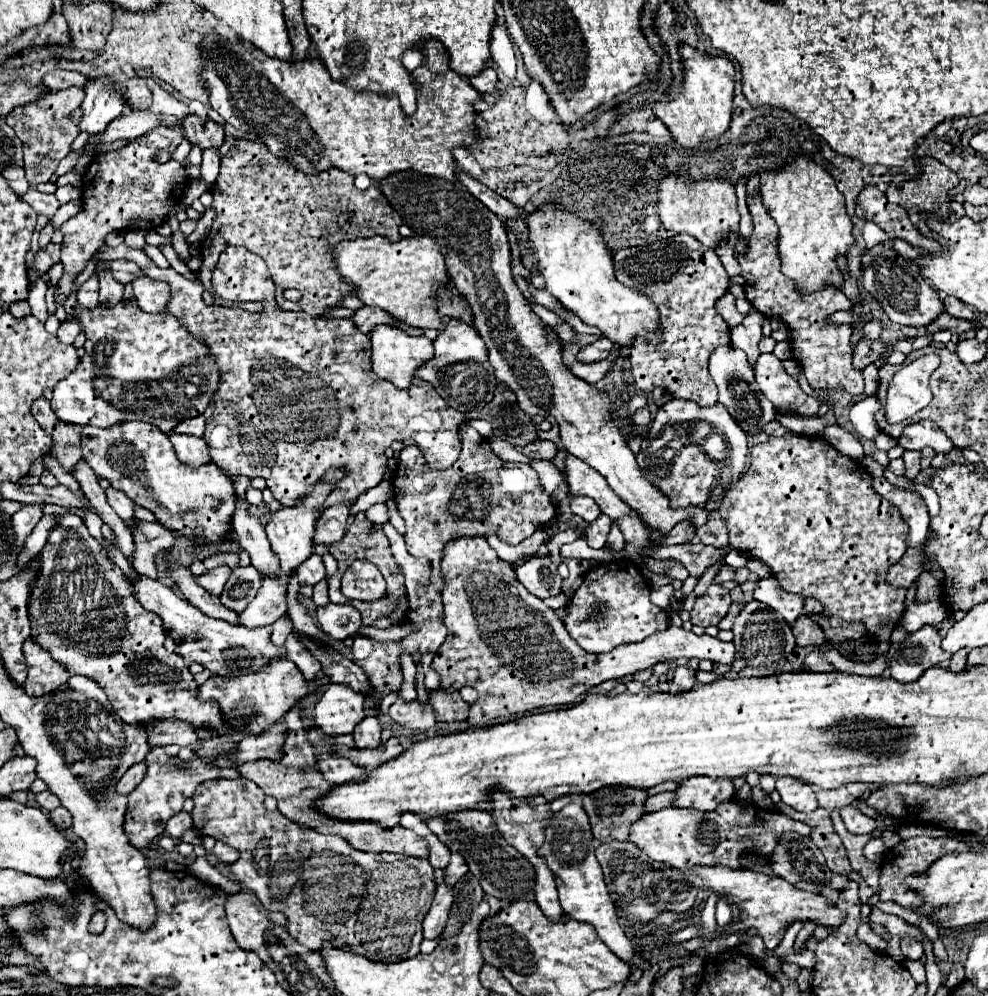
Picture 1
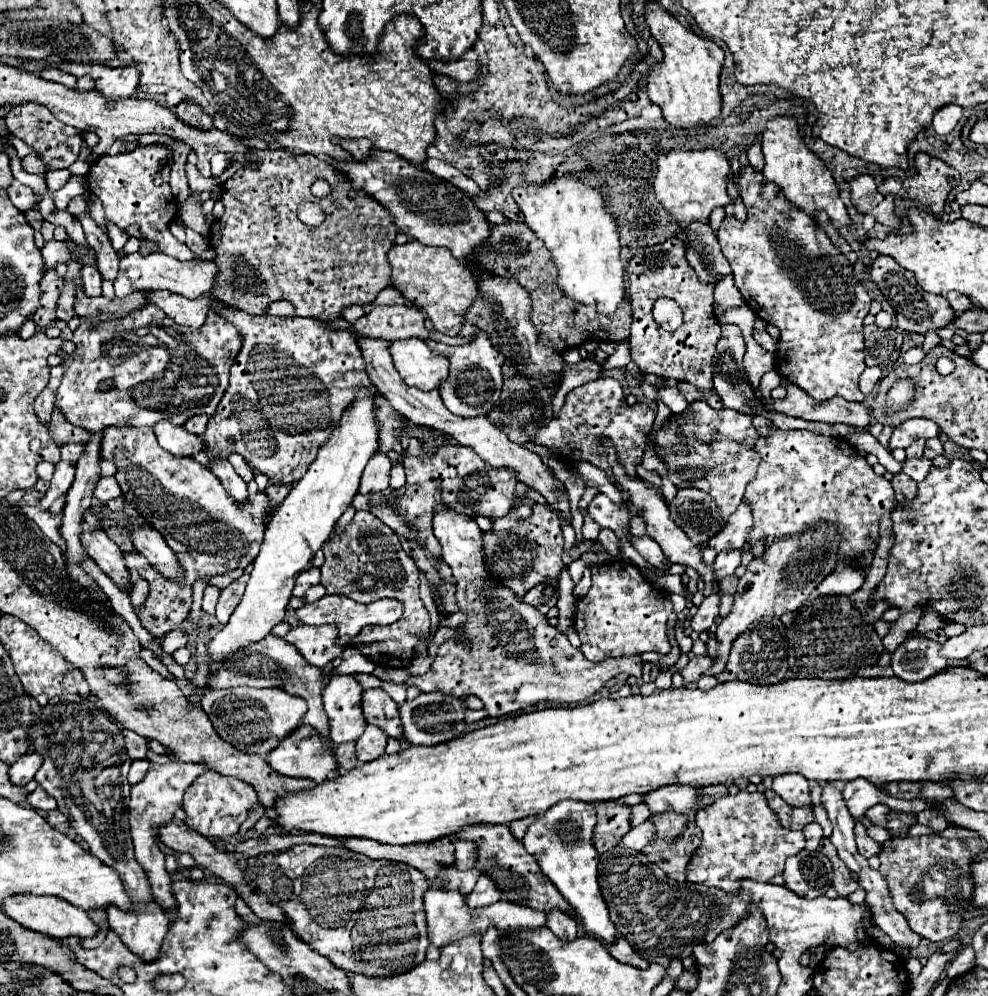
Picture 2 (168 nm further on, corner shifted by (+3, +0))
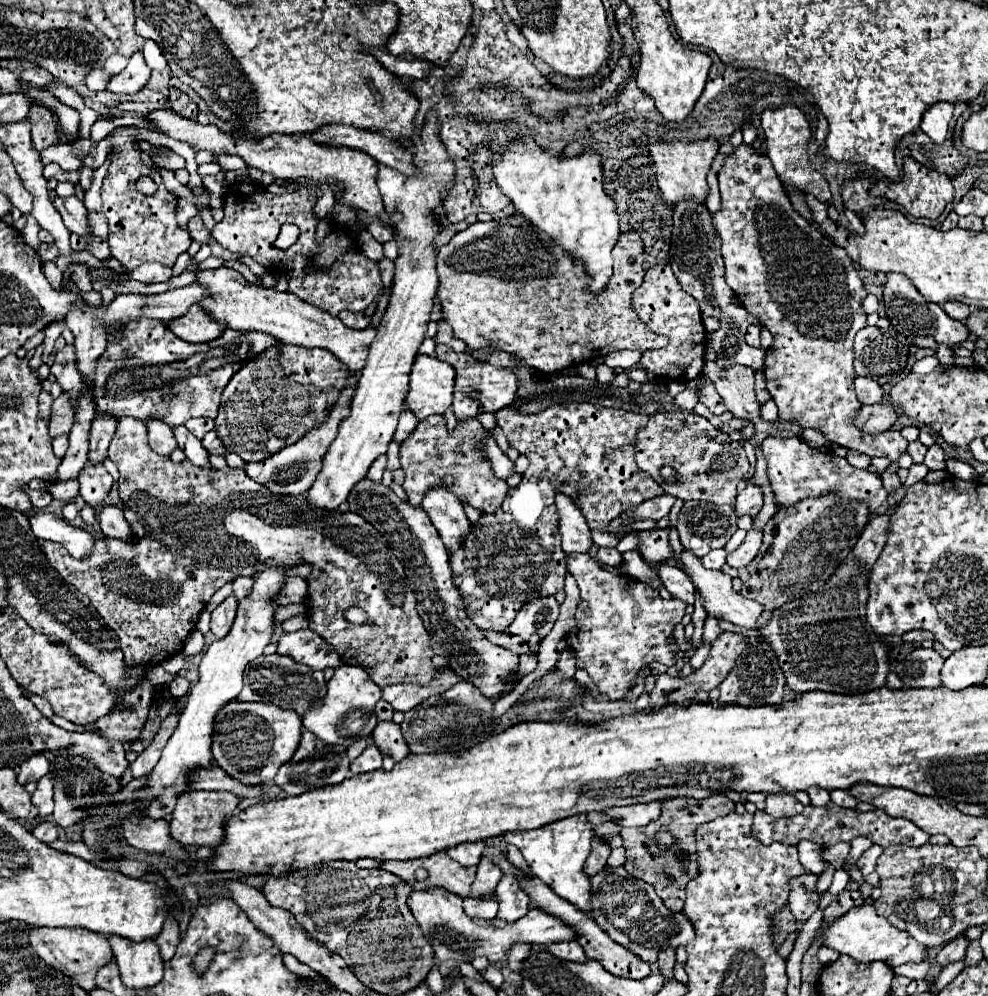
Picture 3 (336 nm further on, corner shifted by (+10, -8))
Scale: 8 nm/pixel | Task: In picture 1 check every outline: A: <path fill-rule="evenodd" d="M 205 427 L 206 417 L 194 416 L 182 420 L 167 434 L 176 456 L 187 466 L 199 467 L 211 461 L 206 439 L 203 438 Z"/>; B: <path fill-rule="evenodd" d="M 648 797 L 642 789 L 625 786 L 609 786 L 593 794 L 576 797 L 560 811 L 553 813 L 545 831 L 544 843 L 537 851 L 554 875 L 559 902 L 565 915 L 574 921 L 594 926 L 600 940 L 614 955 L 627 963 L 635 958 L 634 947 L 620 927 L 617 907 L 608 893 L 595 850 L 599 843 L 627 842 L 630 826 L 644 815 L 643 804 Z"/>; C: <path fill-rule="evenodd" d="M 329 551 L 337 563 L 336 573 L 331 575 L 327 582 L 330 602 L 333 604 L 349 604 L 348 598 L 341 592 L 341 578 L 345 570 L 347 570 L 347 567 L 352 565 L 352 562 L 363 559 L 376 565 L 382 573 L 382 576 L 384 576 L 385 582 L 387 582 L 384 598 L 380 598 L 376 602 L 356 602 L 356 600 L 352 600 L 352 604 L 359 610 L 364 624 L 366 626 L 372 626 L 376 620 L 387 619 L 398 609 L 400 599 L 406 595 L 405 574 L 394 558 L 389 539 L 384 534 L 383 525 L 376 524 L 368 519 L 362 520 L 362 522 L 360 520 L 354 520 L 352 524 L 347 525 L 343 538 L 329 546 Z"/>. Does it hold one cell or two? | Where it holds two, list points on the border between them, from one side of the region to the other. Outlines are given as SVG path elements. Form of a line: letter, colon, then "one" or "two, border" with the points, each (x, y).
A: two, border (173, 431), (188, 433), (202, 437)
B: two, border (580, 797), (581, 804), (589, 821), (591, 834), (599, 842)
C: one

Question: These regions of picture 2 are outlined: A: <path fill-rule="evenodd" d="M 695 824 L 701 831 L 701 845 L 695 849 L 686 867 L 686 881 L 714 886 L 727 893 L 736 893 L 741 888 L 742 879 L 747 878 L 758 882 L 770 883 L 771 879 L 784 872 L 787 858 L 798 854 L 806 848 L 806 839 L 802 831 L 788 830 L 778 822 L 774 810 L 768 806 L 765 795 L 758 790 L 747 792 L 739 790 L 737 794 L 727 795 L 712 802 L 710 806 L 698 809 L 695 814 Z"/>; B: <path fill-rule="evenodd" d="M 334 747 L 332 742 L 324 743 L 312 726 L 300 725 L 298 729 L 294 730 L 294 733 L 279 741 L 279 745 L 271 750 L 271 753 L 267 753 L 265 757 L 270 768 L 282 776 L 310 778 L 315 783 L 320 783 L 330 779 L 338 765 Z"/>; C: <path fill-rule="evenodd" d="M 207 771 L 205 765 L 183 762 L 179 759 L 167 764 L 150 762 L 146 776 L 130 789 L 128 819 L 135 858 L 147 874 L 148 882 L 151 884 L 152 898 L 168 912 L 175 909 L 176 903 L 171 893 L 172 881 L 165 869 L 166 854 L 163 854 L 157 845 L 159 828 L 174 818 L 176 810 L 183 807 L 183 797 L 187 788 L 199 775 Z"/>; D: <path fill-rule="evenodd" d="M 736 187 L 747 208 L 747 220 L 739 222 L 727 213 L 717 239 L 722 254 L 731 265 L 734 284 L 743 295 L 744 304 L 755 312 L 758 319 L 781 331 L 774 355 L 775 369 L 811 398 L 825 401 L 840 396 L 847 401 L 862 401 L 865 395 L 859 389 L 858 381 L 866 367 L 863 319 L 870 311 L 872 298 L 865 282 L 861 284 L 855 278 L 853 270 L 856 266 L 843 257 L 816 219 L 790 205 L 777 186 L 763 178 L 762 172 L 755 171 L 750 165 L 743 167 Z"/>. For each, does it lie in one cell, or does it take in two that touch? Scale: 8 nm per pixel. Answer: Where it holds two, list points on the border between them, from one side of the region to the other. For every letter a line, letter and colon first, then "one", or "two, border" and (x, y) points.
A: one
B: one
C: one
D: one

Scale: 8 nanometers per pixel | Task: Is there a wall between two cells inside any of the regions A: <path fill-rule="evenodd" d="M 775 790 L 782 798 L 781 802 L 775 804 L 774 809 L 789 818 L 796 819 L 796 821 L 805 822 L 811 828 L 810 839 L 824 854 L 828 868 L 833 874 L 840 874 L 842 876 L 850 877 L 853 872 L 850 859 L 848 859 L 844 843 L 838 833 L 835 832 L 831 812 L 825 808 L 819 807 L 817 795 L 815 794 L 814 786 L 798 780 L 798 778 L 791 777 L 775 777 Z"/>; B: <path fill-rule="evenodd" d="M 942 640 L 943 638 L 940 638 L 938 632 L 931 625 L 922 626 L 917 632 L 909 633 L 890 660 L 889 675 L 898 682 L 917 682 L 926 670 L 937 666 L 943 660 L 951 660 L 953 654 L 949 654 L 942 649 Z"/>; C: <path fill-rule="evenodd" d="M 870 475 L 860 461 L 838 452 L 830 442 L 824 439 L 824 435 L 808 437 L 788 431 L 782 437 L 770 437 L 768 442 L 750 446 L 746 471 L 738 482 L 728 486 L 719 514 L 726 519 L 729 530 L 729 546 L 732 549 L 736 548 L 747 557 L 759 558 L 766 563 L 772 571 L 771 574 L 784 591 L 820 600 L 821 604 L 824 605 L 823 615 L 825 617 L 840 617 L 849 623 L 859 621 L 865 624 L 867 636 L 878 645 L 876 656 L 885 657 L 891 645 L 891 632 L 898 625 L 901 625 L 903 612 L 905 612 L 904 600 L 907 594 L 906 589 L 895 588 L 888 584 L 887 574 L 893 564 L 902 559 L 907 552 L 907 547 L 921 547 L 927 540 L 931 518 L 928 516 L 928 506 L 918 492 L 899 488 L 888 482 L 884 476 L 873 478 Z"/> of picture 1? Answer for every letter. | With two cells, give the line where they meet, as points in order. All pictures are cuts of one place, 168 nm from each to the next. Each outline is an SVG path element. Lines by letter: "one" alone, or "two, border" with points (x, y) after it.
A: two, border (781, 802), (783, 801), (802, 812), (809, 812), (818, 807)
B: one
C: two, border (873, 478), (872, 486), (898, 510), (901, 518), (907, 524), (907, 546)

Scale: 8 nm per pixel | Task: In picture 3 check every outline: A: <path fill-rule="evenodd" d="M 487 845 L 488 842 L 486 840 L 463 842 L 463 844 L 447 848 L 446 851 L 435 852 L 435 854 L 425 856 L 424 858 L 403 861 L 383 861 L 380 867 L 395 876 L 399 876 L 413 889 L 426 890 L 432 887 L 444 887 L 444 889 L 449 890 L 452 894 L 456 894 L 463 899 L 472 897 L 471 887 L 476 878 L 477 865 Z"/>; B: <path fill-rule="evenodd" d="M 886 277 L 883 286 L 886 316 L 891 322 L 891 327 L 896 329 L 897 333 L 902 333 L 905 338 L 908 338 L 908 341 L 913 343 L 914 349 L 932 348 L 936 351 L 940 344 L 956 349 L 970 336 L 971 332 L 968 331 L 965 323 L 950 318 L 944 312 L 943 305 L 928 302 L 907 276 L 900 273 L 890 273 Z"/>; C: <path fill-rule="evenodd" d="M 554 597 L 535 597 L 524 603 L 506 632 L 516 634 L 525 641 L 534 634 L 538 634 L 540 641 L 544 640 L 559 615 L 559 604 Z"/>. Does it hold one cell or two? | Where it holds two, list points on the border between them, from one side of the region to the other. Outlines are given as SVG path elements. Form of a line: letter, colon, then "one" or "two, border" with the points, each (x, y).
A: two, border (446, 851), (449, 857), (462, 865), (476, 865)
B: one
C: one

